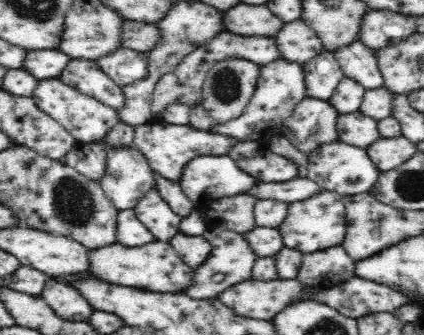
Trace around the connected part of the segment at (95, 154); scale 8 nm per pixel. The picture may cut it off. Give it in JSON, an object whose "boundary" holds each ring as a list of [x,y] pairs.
{"boundary":[[[99,142],[80,143],[63,161],[89,179],[100,180],[106,172],[107,149]]]}

